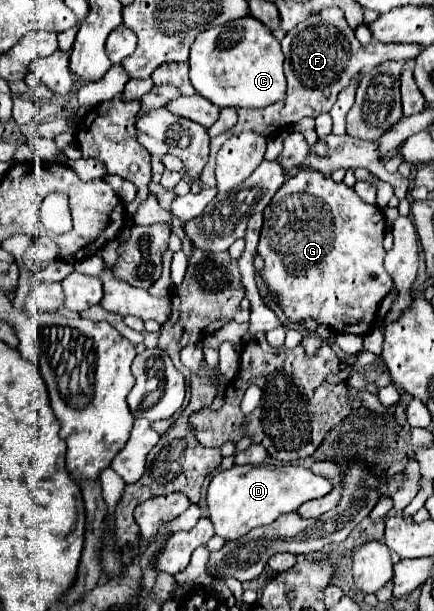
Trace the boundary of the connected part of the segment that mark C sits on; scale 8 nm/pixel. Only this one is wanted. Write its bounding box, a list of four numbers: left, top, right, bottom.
[190,16,286,108]

